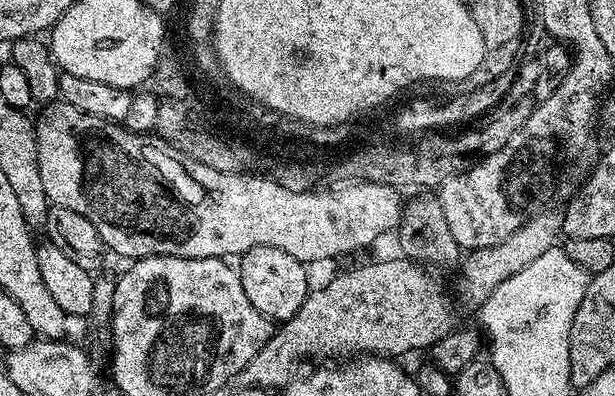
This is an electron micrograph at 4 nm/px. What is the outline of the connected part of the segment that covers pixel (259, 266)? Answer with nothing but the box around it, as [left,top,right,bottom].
[238,246,310,322]

